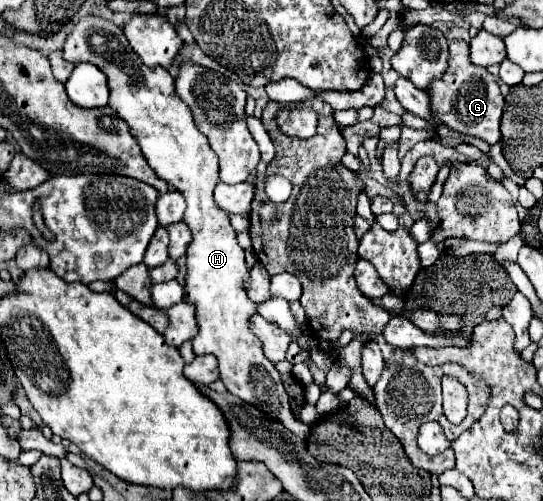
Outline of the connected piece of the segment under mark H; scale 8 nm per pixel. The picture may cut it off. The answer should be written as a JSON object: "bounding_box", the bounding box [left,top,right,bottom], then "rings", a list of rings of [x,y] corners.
{"bounding_box":[63,16,309,440],"rings":[[[85,16],[83,20],[79,20],[79,24],[73,28],[73,32],[69,34],[69,38],[65,42],[63,56],[71,64],[91,62],[105,72],[105,76],[109,78],[109,104],[111,104],[111,108],[117,110],[119,116],[129,124],[131,136],[141,146],[149,166],[157,172],[157,176],[163,178],[165,182],[169,182],[169,186],[173,186],[175,190],[179,190],[185,196],[187,210],[183,214],[183,220],[193,234],[193,240],[187,246],[187,254],[185,254],[185,258],[187,258],[185,300],[195,306],[195,318],[199,324],[199,334],[193,338],[193,352],[195,354],[215,354],[219,360],[219,378],[231,394],[239,396],[243,402],[259,406],[259,410],[263,410],[271,418],[283,422],[283,426],[287,426],[287,430],[291,430],[293,434],[297,434],[299,438],[305,440],[309,436],[309,426],[295,420],[291,406],[289,406],[289,396],[287,396],[283,382],[281,382],[281,374],[265,358],[263,348],[261,348],[261,340],[251,330],[251,318],[257,314],[257,304],[247,296],[247,288],[243,286],[249,280],[249,268],[245,264],[245,252],[237,242],[237,232],[231,226],[229,212],[221,210],[213,198],[213,190],[219,184],[217,158],[215,158],[215,152],[211,150],[207,138],[197,130],[193,116],[191,116],[191,110],[177,96],[175,80],[171,78],[171,74],[167,70],[147,68],[141,62],[141,58],[133,54],[123,30],[119,26],[115,26],[113,22],[107,22],[107,20],[97,18],[97,16]]]}

